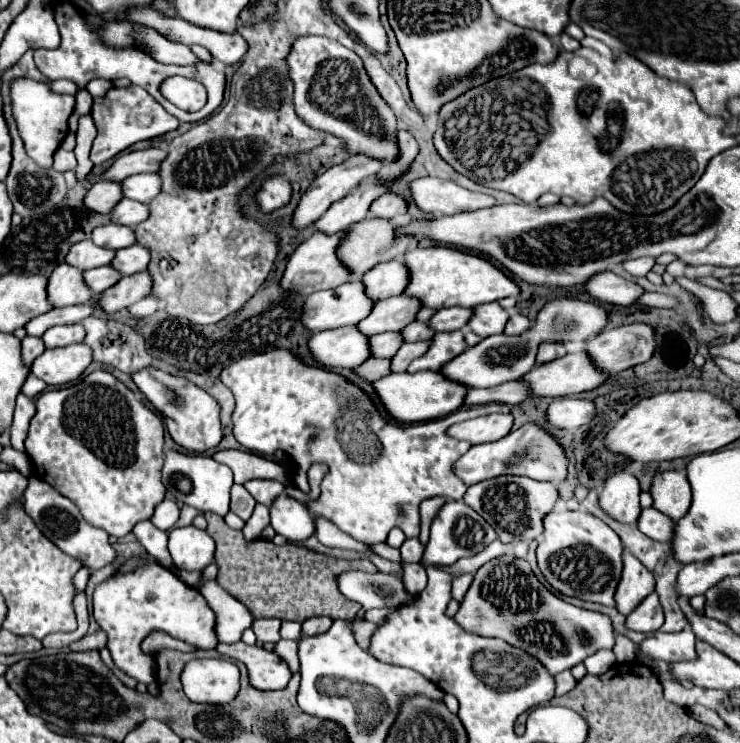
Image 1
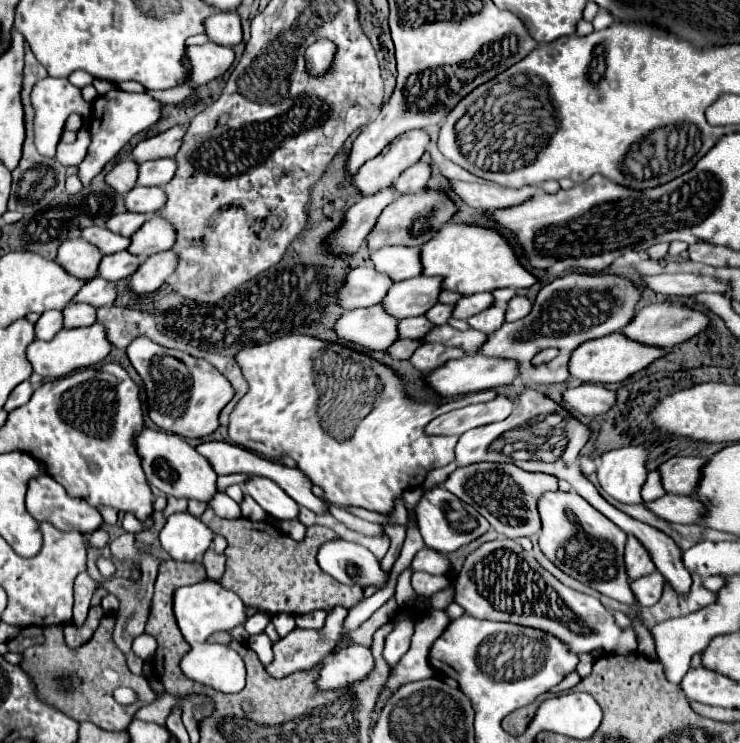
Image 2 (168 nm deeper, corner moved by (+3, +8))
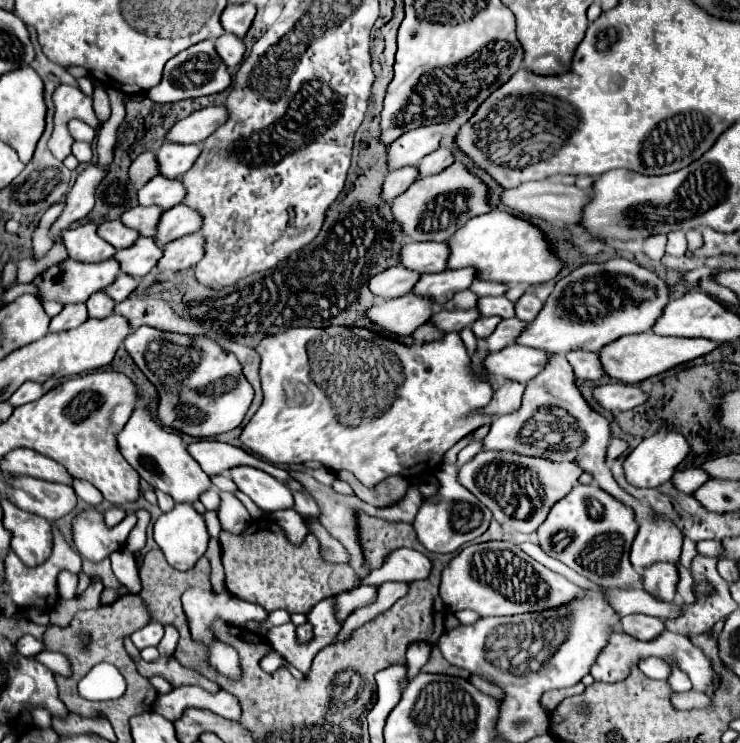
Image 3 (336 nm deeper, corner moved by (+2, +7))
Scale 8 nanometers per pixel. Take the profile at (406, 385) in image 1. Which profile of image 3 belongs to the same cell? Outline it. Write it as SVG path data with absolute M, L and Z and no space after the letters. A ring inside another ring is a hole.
M511 344L499 352L493 352L485 358L485 370L495 376L503 376L517 382L529 382L533 376L545 368L549 360L547 352L541 352L537 348Z

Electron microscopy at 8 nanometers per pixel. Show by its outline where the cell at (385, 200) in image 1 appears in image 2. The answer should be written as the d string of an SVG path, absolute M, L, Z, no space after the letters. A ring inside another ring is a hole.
M416 163L408 167L394 183L392 189L396 195L412 195L416 191L422 191L426 187L426 181L430 179L430 167L426 163Z

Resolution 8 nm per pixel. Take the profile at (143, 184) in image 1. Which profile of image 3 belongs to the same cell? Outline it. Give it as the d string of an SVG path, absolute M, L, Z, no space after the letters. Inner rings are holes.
M165 142L161 150L157 152L159 170L167 178L179 178L183 172L189 170L189 166L195 164L197 154L201 154L199 144L171 144Z

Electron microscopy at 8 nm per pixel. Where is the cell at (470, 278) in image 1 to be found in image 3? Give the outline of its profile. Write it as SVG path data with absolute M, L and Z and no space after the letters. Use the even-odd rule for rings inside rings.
M491 210L471 218L449 240L449 248L449 268L455 270L475 266L481 280L495 280L505 284L527 282L531 286L553 280L563 268L563 260L553 252L541 228L505 210Z

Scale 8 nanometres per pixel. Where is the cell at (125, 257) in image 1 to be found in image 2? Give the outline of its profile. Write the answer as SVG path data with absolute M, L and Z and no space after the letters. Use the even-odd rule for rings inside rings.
M154 215L144 223L144 227L140 227L140 231L132 235L132 243L128 249L132 251L132 255L140 255L140 259L146 259L148 255L168 251L172 245L174 245L174 227L162 217Z

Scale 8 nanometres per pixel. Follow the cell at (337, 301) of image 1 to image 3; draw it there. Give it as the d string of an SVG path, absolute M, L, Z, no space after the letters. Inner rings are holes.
M395 266L395 268L389 268L387 272L373 276L369 282L369 288L375 296L399 298L409 294L413 290L413 284L417 284L419 278L421 278L419 272L413 272L403 266Z

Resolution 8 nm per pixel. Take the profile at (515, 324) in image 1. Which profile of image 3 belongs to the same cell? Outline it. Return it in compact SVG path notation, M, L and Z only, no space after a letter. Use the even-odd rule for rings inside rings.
M523 294L517 302L515 302L515 310L517 310L517 318L531 322L543 308L543 302L539 298L535 298L533 294Z

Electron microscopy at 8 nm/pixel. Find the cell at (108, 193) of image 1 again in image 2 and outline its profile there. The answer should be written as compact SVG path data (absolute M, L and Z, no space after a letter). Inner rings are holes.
M126 159L122 163L118 163L108 175L106 175L106 183L108 187L112 187L116 193L128 193L130 189L136 187L136 177L138 177L138 165L132 163L132 159Z

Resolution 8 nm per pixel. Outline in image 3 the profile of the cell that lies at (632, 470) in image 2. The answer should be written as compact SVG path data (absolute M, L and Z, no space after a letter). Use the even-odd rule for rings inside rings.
M665 430L665 432L657 432L653 436L647 436L627 458L625 458L625 474L627 480L633 486L639 488L657 488L665 482L671 480L671 476L677 472L677 466L689 456L691 446L685 440L685 436L681 432L675 430Z

